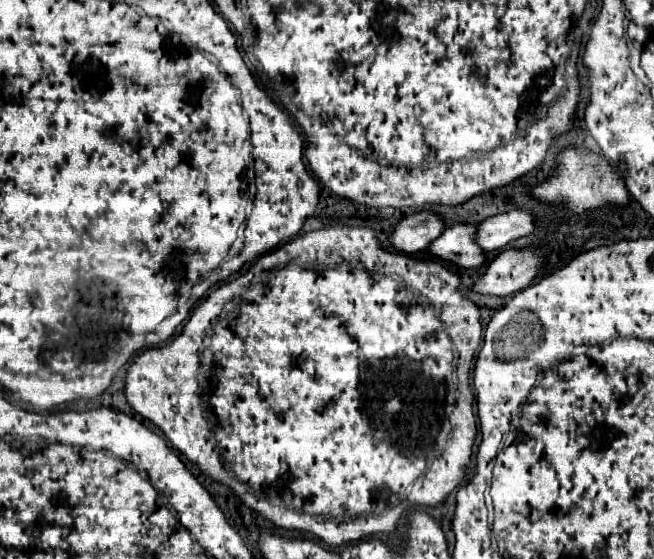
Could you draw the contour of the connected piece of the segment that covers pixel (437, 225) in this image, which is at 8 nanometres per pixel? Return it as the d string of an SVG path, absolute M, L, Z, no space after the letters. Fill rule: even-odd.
M415 213L409 217L403 217L397 227L389 233L391 245L399 253L419 253L423 251L433 239L437 239L443 233L445 225L443 221L433 213Z

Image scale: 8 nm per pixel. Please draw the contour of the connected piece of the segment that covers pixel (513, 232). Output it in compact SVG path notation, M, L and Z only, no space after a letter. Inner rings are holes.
M513 209L509 213L493 215L481 221L475 231L475 243L481 247L483 253L499 251L507 243L525 235L531 235L533 227L535 227L533 217L529 217L519 209Z

